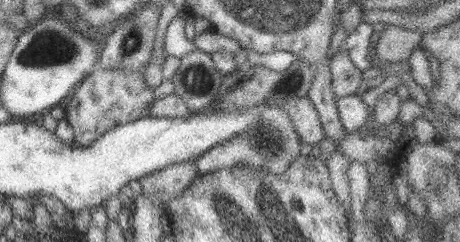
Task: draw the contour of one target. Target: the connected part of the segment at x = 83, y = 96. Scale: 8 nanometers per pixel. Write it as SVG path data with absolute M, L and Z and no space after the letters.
M97 63L86 74L86 77L73 89L69 98L62 104L64 119L70 125L73 133L73 145L77 147L88 147L97 136L105 131L116 127L122 123L134 121L140 113L146 111L153 103L153 90L147 88L144 84L142 73L146 69L141 67L137 71L123 71L123 69L102 69Z

